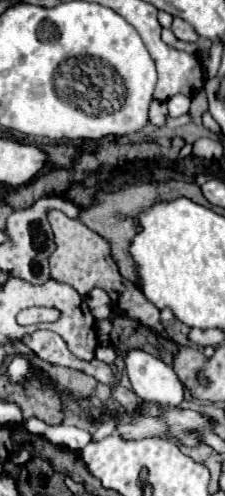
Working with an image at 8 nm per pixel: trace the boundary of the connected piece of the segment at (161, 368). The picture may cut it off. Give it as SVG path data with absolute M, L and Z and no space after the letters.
M129 351L125 367L133 385L133 391L149 403L163 407L175 407L183 401L183 383L171 367L155 359L145 351Z

